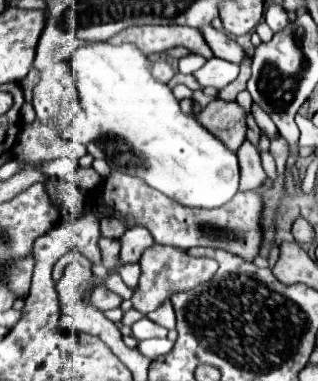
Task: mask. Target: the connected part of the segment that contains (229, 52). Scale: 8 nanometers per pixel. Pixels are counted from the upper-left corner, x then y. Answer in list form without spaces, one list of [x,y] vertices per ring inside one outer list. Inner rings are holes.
[[[202,26],[200,32],[202,32],[202,38],[206,40],[206,44],[210,46],[210,50],[214,52],[216,58],[224,58],[224,60],[236,62],[236,64],[242,62],[244,50],[236,44],[234,38],[226,36],[224,32],[220,32],[220,30],[212,28],[212,26]]]

